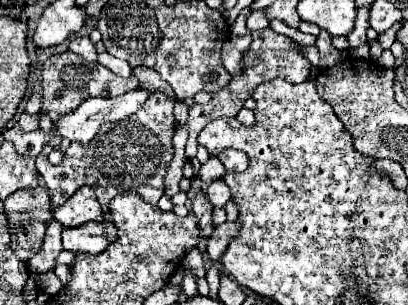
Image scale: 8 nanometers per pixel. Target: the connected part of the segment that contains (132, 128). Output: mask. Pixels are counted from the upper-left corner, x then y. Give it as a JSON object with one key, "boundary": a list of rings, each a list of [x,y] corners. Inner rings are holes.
{"boundary":[[[154,90],[142,108],[138,108],[138,112],[126,120],[102,124],[92,142],[72,142],[58,166],[50,164],[48,156],[40,152],[36,156],[36,168],[50,192],[52,208],[62,206],[84,184],[94,188],[104,210],[116,194],[128,192],[140,194],[150,204],[158,204],[158,200],[164,196],[164,176],[174,156],[172,136],[176,132],[176,122],[172,110],[174,100],[168,98],[162,90]]]}

